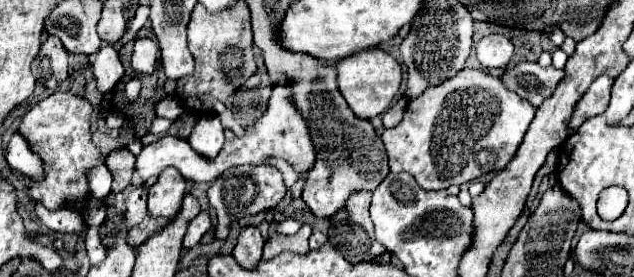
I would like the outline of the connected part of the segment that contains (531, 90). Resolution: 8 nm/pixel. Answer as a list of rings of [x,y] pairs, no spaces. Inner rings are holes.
[[[520,62],[514,68],[504,68],[500,80],[508,90],[538,108],[554,92],[562,76],[564,70],[556,70],[554,66],[542,68],[538,62]]]

